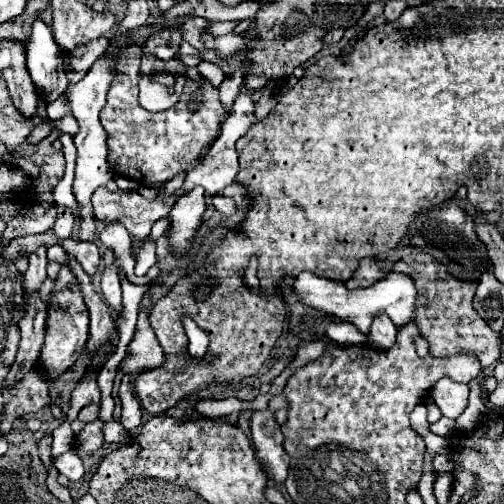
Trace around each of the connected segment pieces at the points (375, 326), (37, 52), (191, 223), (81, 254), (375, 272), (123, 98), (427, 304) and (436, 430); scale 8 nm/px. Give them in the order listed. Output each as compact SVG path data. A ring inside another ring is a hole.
M379 312L373 318L373 324L369 328L369 344L381 352L389 350L395 344L395 336L397 336L397 326L385 316L385 312Z
M41 18L35 20L33 34L27 44L27 68L47 104L65 92L69 80L63 68L63 52Z
M193 188L189 194L181 196L173 210L169 212L169 230L165 232L167 250L175 258L183 258L191 252L197 226L203 222L203 212L207 210L205 190Z
M65 240L63 242L63 248L73 252L73 256L77 256L77 260L81 262L83 270L93 276L97 270L99 270L99 264L101 264L101 254L99 254L99 248L93 244L93 242L75 242L75 240Z
M367 256L361 264L359 270L355 272L355 276L351 280L361 280L361 288L367 288L369 284L375 284L377 280L381 280L381 276L387 276L387 270L381 270L375 262L375 258Z
M180 30L155 31L143 46L129 46L121 52L115 66L115 78L109 86L107 104L101 110L101 124L107 130L107 162L115 174L129 176L139 186L161 188L177 172L191 170L197 166L201 150L217 134L219 122L225 110L219 102L219 92L207 80L195 82L187 78L179 102L163 112L147 112L137 102L137 82L139 82L139 58L141 54L152 53L160 60L168 61L179 52L183 39Z
M413 254L395 262L391 272L401 272L413 276L417 284L417 316L413 322L419 328L419 334L429 342L431 356L453 356L459 352L475 354L485 368L485 362L497 362L501 358L501 336L489 328L485 320L473 308L475 282L463 282L453 278L447 268L435 262L429 254Z
M442 416L439 421L430 425L430 431L436 435L446 437L455 430L455 421Z

